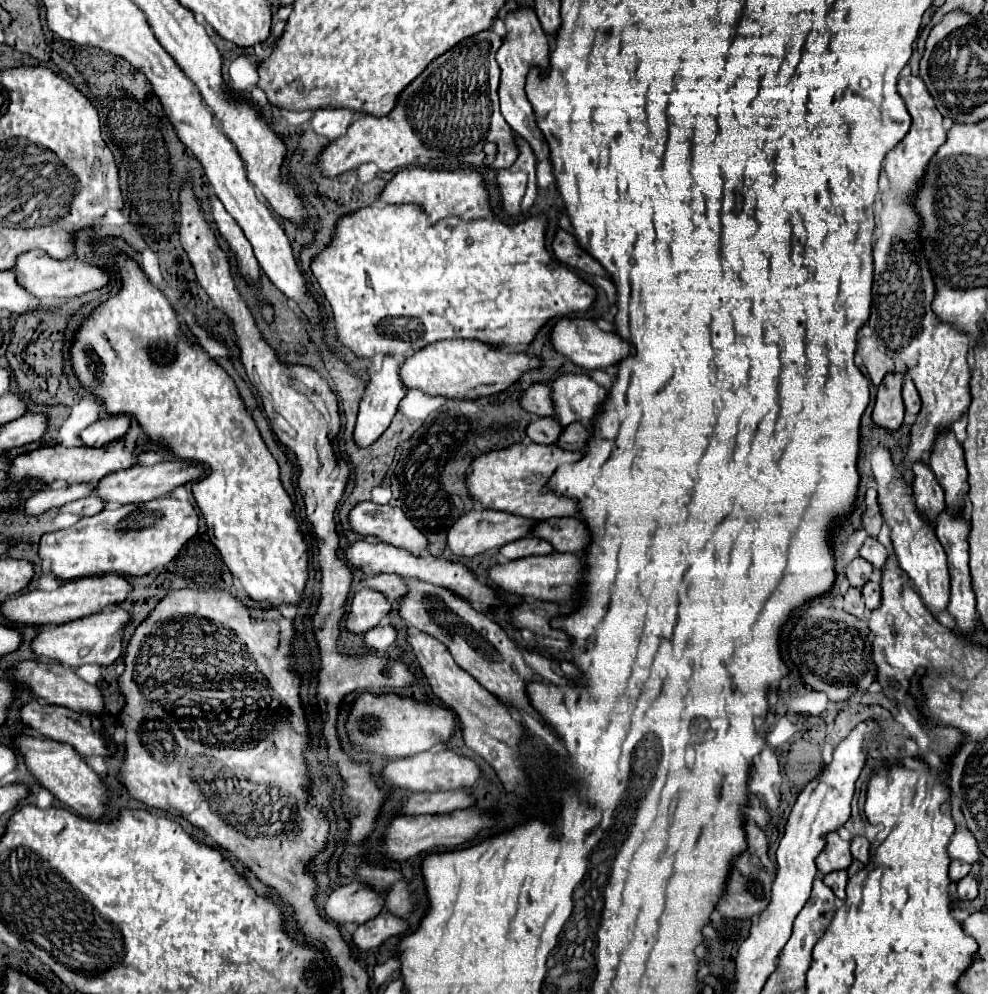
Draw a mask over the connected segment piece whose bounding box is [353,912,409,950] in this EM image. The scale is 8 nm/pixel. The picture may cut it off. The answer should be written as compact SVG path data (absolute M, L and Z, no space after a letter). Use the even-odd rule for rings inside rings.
M391 912L379 914L377 918L373 918L357 928L353 942L357 944L359 950L371 950L371 948L381 946L389 938L401 936L403 932L407 932L407 928L409 928L407 920L403 920L395 914L391 914Z

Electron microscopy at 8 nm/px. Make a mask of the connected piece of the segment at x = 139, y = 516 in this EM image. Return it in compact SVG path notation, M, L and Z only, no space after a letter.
M157 498L147 504L123 504L123 506L113 506L105 508L103 512L81 518L75 526L57 530L51 534L45 534L39 544L39 556L41 560L51 562L51 572L61 578L61 580L75 580L83 576L101 576L101 574L123 574L123 576L143 576L155 570L157 566L169 564L179 550L189 542L199 530L199 516L197 510L193 508L191 502L181 502L175 498Z

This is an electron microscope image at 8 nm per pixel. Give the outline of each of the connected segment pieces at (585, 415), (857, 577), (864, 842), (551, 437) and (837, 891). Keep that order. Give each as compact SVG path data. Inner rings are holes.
M565 374L553 382L555 418L563 422L563 426L593 420L605 400L607 390L587 374Z
M855 558L847 568L845 568L845 576L849 580L849 584L853 588L863 588L863 584L869 580L871 576L871 564L863 562L863 558Z
M855 836L851 840L851 854L853 854L853 858L857 858L863 864L867 864L869 862L869 846L871 846L871 842L865 836Z
M539 418L529 424L527 436L537 444L557 444L559 436L563 434L563 426L555 418Z
M837 870L837 872L825 874L825 876L823 876L823 884L825 884L825 886L829 886L837 898L841 898L841 900L843 900L843 898L845 898L847 872L845 872L845 870Z

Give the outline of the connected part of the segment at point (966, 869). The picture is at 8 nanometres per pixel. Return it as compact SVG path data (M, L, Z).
M953 860L949 866L949 876L953 878L953 882L959 882L963 876L967 876L971 872L971 864L961 862L961 860Z

